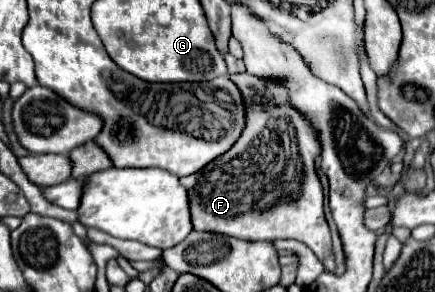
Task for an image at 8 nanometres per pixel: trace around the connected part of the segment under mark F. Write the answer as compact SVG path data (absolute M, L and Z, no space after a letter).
M231 74L231 82L241 90L245 106L245 128L239 140L199 172L179 178L189 194L193 230L225 234L241 240L293 238L307 244L327 272L335 272L331 234L323 214L323 186L315 172L315 158L321 154L321 140L315 126L303 112L289 104L289 88L279 78L257 78L253 74Z

